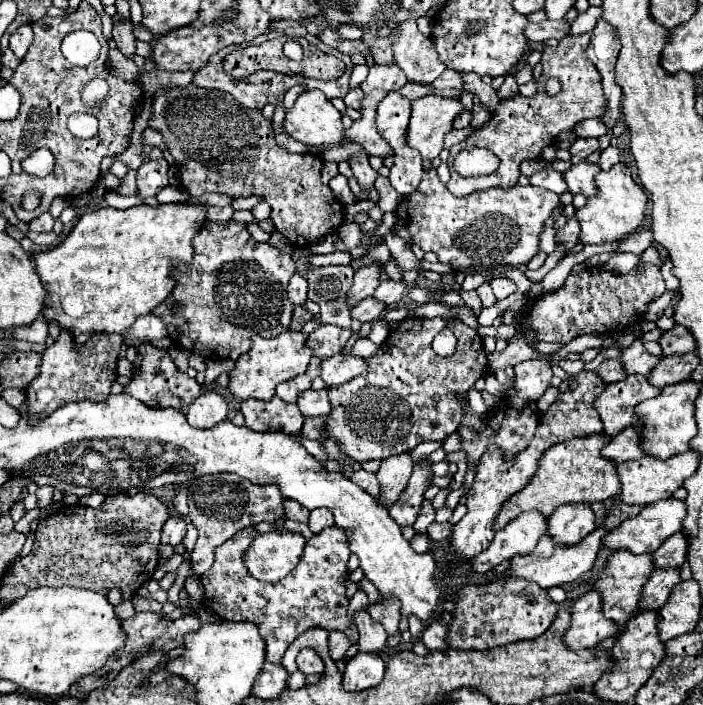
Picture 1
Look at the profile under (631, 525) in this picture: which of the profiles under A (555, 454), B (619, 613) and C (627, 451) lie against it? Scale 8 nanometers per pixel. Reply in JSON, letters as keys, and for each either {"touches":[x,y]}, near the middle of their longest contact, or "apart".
{"A":"apart","B":{"touches":[633,551]},"C":"apart"}

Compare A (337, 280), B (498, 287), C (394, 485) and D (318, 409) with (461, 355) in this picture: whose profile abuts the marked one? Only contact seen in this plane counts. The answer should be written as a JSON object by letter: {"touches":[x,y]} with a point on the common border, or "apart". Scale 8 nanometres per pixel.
{"A":"apart","B":"apart","C":{"touches":[394,454]},"D":{"touches":[330,402]}}

